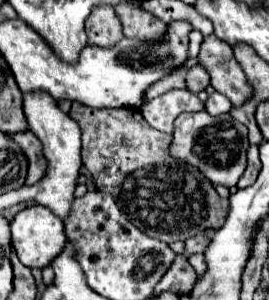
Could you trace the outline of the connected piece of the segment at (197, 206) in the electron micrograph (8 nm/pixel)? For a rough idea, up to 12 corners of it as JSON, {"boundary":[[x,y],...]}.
{"boundary":[[73,101],[83,165],[159,241],[219,229],[229,201],[139,109]]}

